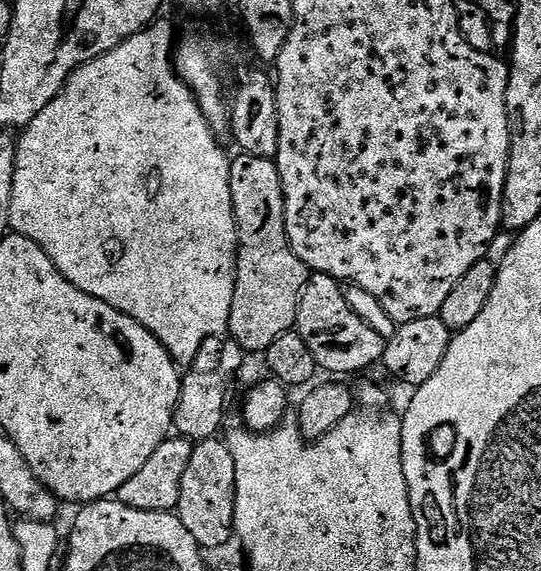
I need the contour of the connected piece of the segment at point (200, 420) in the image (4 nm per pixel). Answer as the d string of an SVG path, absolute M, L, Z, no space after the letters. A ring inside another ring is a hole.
M227 334L209 337L201 346L201 350L197 350L197 358L191 370L195 372L189 373L188 376L186 373L182 377L179 401L175 407L173 428L182 439L198 442L220 435L224 427L223 419L227 416L227 395L231 392L231 383L234 382L243 359L245 359L243 347Z

